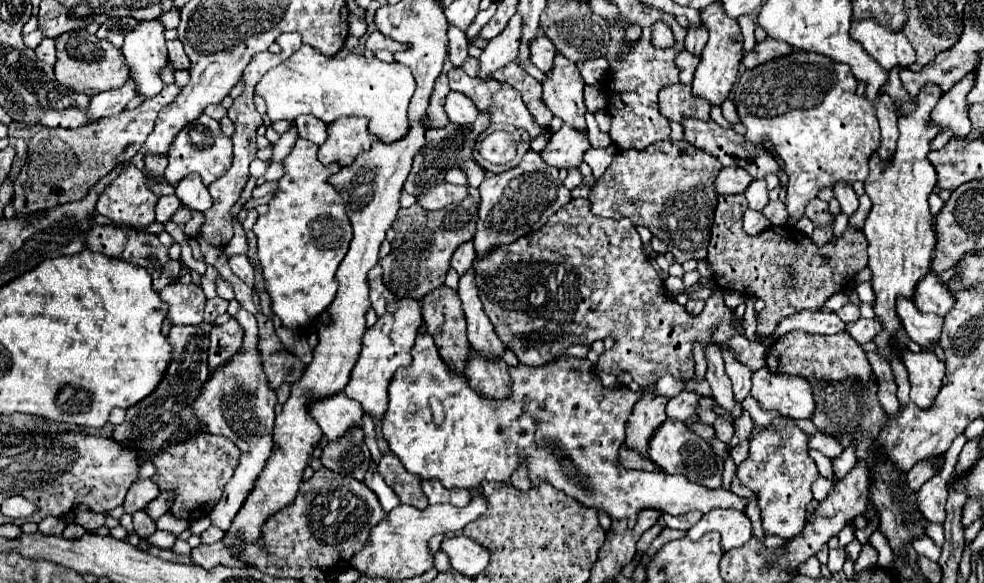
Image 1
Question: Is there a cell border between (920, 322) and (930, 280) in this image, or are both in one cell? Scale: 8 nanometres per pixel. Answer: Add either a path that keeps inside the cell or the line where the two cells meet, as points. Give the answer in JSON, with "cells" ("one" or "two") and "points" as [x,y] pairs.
{"cells":"two","points":[[912,299],[913,303],[915,303],[919,311],[922,311],[923,313],[932,313],[935,315],[940,315],[943,318]]}

